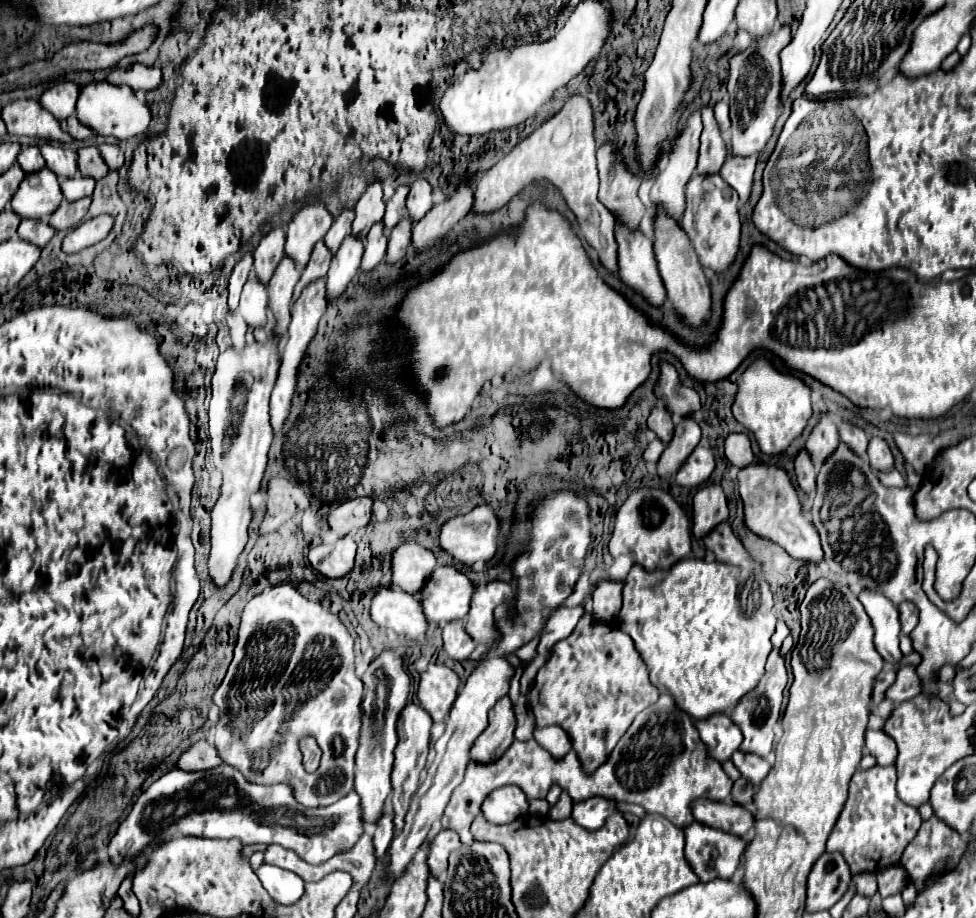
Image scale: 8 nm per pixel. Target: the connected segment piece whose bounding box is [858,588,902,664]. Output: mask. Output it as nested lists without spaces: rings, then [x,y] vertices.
[[[862,590],[858,600],[866,608],[872,626],[876,630],[874,644],[880,656],[888,662],[894,664],[902,658],[902,652],[898,648],[898,634],[900,634],[900,620],[898,620],[898,610],[896,606],[880,592],[876,590]]]

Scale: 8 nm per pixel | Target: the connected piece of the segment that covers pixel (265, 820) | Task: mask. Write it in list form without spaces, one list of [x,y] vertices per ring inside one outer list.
[[[220,764],[208,772],[184,772],[174,768],[140,794],[132,812],[110,840],[110,862],[120,864],[122,860],[134,860],[136,854],[152,842],[160,842],[174,834],[226,840],[238,838],[242,844],[280,844],[294,850],[310,864],[322,864],[334,854],[350,850],[360,840],[364,834],[364,820],[360,796],[354,790],[332,806],[304,808],[294,800],[288,784],[252,784],[228,764]]]

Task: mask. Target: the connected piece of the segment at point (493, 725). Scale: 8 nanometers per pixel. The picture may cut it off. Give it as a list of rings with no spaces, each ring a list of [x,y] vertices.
[[[506,696],[496,704],[496,708],[492,708],[488,728],[476,738],[470,758],[478,764],[490,764],[492,760],[498,760],[514,742],[514,728],[516,718],[512,712],[512,702]]]

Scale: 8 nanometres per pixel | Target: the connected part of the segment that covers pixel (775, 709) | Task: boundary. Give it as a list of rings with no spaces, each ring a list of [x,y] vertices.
[[[774,648],[768,656],[766,662],[766,672],[760,680],[760,684],[756,684],[756,688],[752,688],[752,692],[748,692],[748,696],[744,696],[744,700],[740,700],[740,704],[736,704],[736,708],[732,710],[732,720],[740,726],[744,740],[740,744],[742,752],[754,752],[758,756],[768,756],[770,748],[772,748],[772,740],[774,740],[774,724],[780,718],[780,704],[782,704],[782,690],[786,688],[786,666],[784,666],[784,658],[780,656],[780,650]]]

